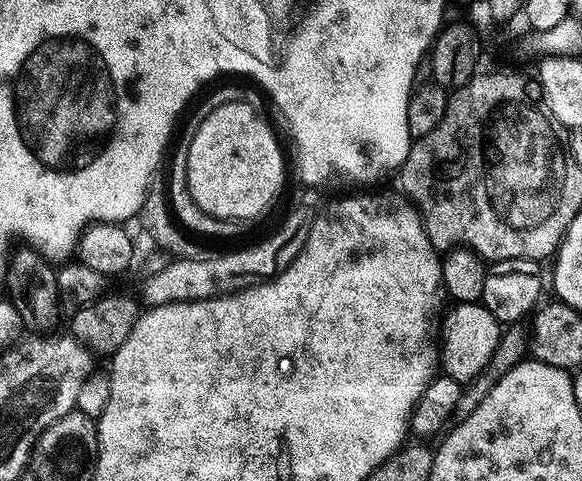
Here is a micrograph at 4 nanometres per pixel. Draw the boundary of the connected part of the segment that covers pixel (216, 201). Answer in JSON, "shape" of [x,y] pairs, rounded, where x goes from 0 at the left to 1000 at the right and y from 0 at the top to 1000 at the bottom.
{"shape":[[[407,208],[395,216],[381,216],[381,225],[368,225],[368,233],[361,233],[361,241],[354,241],[354,249],[347,249],[347,258],[340,266],[340,274],[333,274],[333,283],[321,289],[323,299],[323,387],[333,416],[347,439],[359,443],[361,449],[375,453],[409,453],[424,457],[424,453],[440,453],[474,410],[481,403],[481,393],[488,387],[488,320],[481,314],[481,304],[474,297],[474,287],[467,281],[467,270],[460,264],[460,254],[431,220],[426,212]]]}

